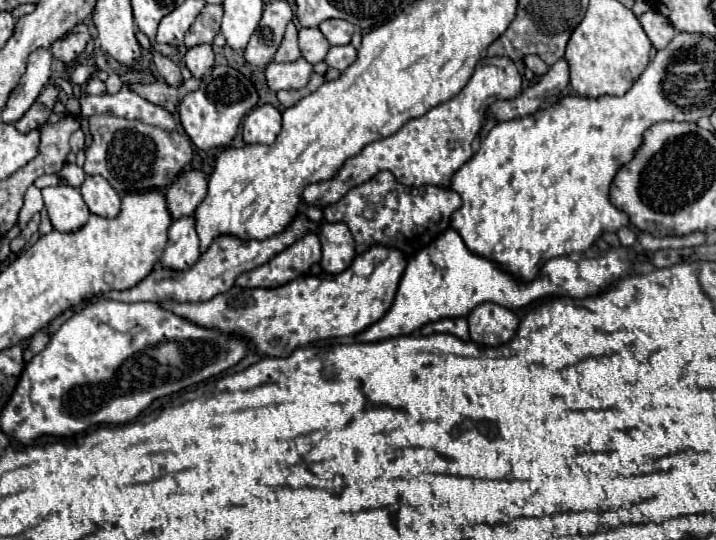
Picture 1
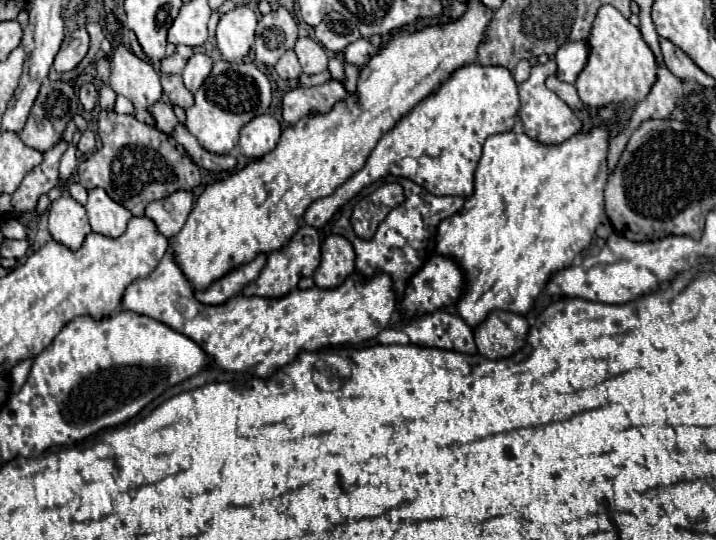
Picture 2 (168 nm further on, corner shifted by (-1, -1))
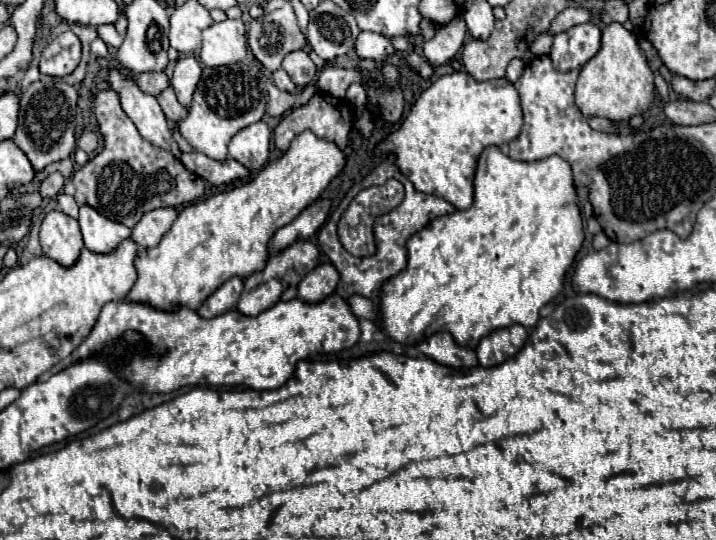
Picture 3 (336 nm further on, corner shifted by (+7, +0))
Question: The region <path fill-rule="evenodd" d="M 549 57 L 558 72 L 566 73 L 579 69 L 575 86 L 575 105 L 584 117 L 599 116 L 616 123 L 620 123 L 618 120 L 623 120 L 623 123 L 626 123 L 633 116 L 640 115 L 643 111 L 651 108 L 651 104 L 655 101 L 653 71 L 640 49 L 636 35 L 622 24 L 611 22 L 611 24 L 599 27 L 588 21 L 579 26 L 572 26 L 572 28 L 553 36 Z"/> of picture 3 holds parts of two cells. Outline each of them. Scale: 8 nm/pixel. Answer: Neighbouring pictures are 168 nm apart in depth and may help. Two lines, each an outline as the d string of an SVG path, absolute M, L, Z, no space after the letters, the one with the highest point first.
M588 21L554 35L549 57L555 70L571 72L587 64L600 49L600 43L601 27Z
M611 22L611 24L601 27L601 43L598 52L579 69L575 86L575 105L584 117L599 116L616 123L620 123L618 120L626 123L633 116L640 115L643 111L651 108L651 104L655 101L654 86L653 71L640 49L636 35L633 31L627 30L624 25Z

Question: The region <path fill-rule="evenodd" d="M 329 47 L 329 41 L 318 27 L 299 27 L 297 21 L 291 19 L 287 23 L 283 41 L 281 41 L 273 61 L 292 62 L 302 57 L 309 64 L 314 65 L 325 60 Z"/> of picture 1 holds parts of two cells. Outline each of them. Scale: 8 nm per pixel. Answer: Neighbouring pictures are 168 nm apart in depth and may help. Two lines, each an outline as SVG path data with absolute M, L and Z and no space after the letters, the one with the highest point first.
M291 19L291 21L287 23L283 41L281 41L273 61L279 63L292 62L301 57L298 45L298 29L299 25L295 19Z
M299 27L298 45L301 57L312 65L323 62L330 47L329 41L318 27Z

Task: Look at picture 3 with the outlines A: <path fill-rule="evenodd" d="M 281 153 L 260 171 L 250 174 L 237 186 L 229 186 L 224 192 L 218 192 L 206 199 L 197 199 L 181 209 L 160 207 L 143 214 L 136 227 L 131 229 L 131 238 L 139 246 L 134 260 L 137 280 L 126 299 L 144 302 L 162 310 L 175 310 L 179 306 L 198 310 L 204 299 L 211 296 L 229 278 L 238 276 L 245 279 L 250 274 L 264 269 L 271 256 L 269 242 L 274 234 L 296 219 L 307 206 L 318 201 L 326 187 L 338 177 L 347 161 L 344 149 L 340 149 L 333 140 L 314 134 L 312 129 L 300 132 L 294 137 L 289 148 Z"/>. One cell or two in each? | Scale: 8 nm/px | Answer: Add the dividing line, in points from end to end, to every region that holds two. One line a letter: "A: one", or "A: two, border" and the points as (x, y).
A: two, border (179, 209), (167, 232), (156, 245), (139, 248)

